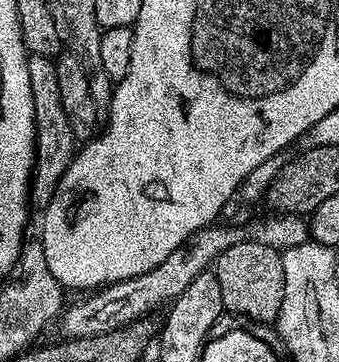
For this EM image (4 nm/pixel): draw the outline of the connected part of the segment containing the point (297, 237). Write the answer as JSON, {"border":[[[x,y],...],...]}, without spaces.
{"border":[[[272,214],[262,220],[254,220],[246,226],[218,226],[211,224],[200,229],[190,238],[188,245],[172,252],[164,261],[142,273],[138,277],[130,277],[128,280],[111,282],[101,286],[95,291],[85,295],[63,309],[56,322],[63,339],[87,338],[88,336],[104,335],[109,331],[118,329],[121,325],[136,322],[141,317],[152,314],[152,310],[158,306],[167,305],[179,294],[188,288],[196,276],[205,273],[217,257],[225,252],[232,244],[244,242],[257,242],[264,244],[279,252],[290,252],[299,249],[305,241],[309,241],[309,223],[303,215],[298,214]]]}

